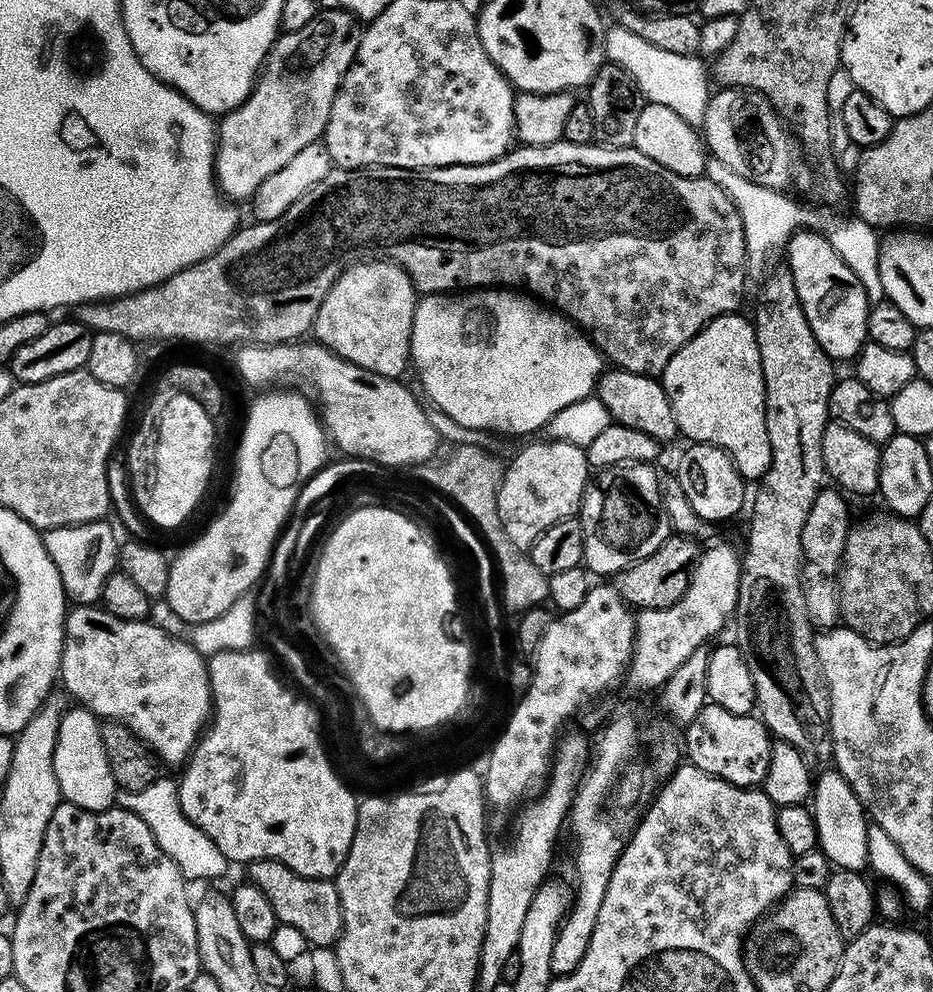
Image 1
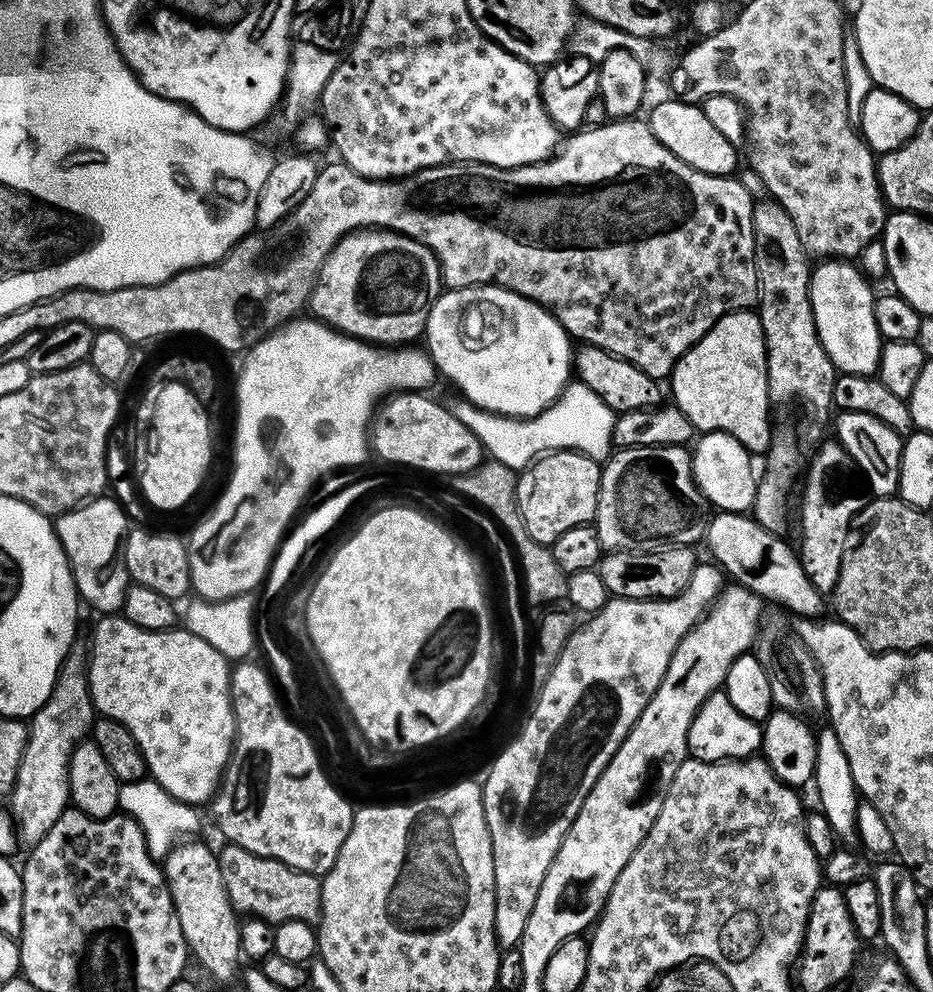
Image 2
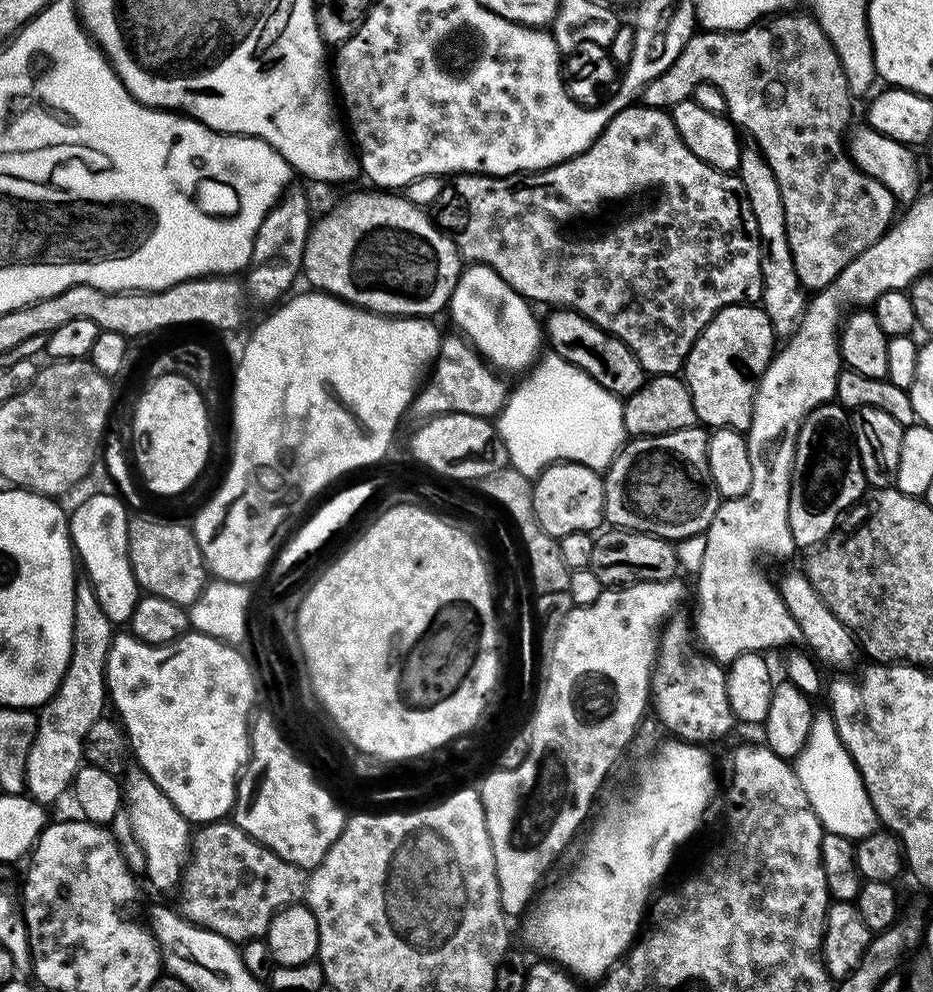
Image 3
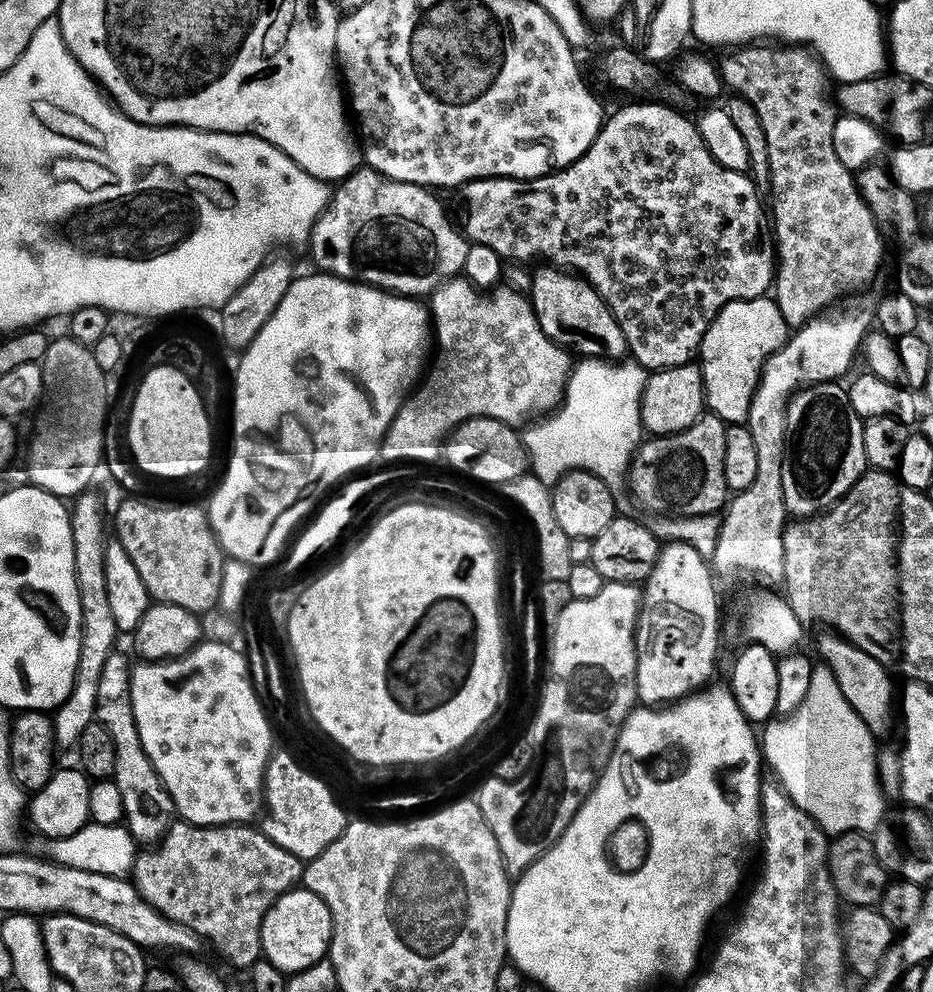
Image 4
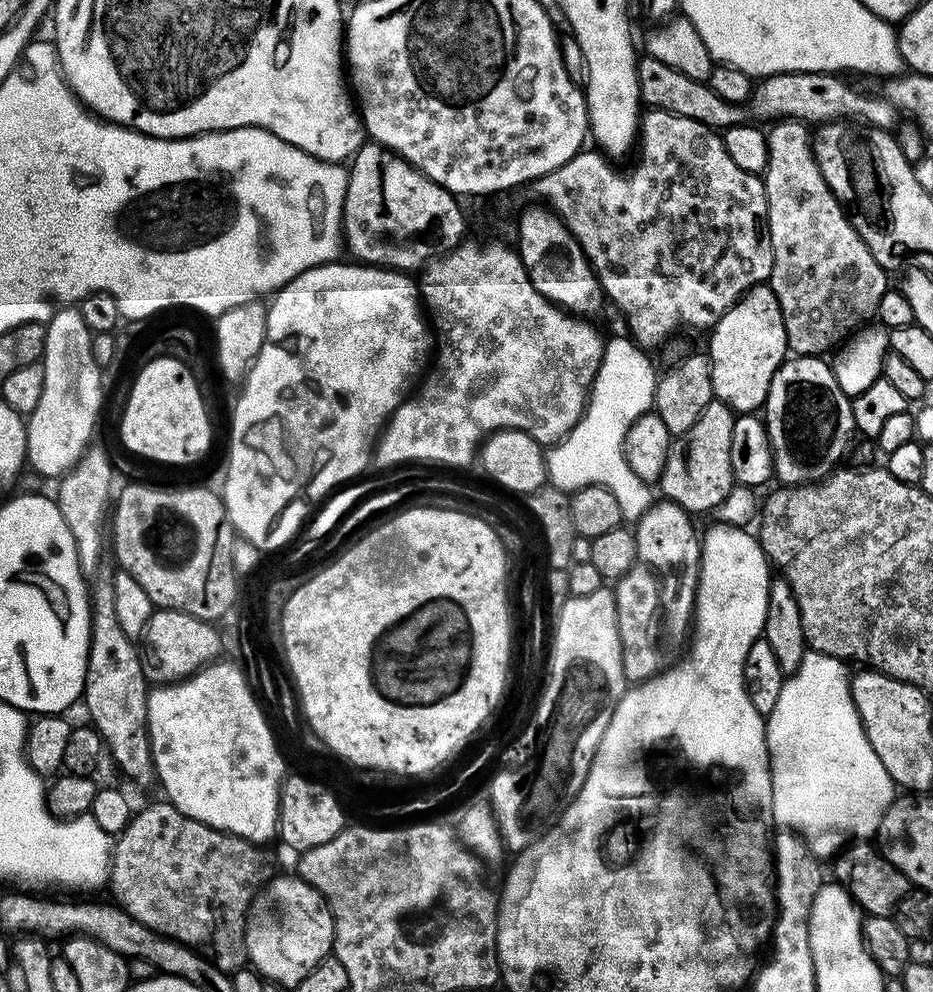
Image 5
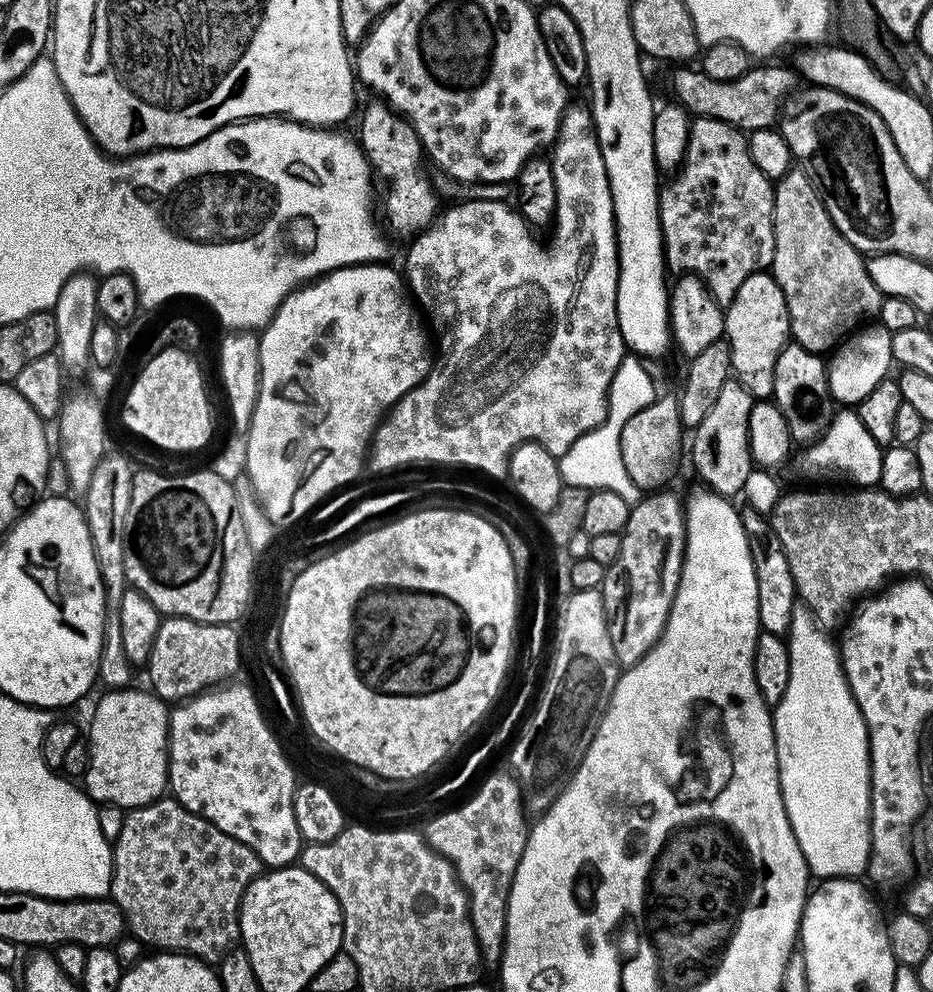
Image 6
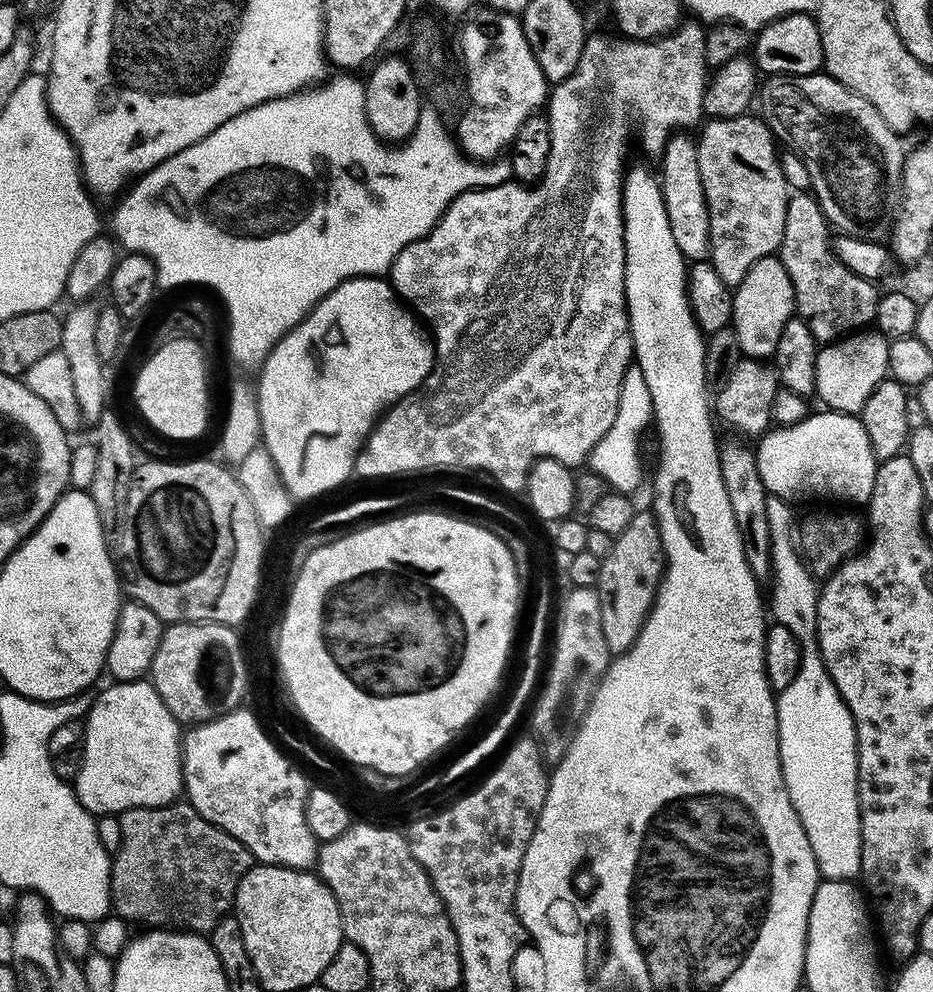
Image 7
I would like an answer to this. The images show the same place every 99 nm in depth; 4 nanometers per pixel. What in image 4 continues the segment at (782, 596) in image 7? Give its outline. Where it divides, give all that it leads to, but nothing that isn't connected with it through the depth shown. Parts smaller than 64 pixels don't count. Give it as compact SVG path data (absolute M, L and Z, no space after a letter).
M825 666L813 667L809 689L800 705L789 716L773 718L763 725L762 760L772 767L779 787L806 815L812 817L825 833L876 831L886 813L884 796L876 781L876 764L872 761L873 733L860 720L855 710L843 697L834 674Z

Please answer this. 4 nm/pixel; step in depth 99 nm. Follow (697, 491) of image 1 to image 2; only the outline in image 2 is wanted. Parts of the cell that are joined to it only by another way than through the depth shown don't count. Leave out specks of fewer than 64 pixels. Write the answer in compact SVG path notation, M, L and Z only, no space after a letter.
M706 432L699 439L691 445L690 451L692 477L700 495L709 505L713 504L713 509L747 513L753 507L758 480L757 475L752 474L753 457L744 449L742 442L738 442L738 438L729 432Z

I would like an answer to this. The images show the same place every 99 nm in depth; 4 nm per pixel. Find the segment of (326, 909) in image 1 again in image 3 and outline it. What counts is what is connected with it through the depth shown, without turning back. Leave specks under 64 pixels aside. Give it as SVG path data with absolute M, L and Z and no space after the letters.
M213 822L195 833L188 866L178 888L178 908L192 923L222 934L231 944L243 946L247 940L267 937L280 909L307 897L308 878L305 869L262 846L236 823Z

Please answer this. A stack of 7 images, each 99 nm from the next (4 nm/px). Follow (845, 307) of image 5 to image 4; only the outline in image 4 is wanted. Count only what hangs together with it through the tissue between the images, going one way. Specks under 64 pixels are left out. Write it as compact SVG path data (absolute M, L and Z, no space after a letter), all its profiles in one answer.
M756 42L751 46L736 46L725 52L728 53L721 60L718 60L720 78L729 89L733 88L731 91L735 95L741 96L754 108L758 114L758 122L762 122L762 134L766 134L766 154L769 155L770 160L768 184L770 189L772 188L770 228L774 233L774 299L778 310L782 310L782 318L786 318L789 329L795 330L804 327L808 321L821 315L825 310L831 309L845 294L856 294L867 289L864 287L875 278L876 271L880 268L880 259L884 256L884 242L880 238L882 230L877 224L875 216L866 206L866 202L860 197L860 189L856 186L853 173L845 164L838 162L838 154L834 154L832 135L838 119L838 108L830 95L830 88L828 92L830 77L824 65L821 64L820 57L804 46L773 46L768 42Z

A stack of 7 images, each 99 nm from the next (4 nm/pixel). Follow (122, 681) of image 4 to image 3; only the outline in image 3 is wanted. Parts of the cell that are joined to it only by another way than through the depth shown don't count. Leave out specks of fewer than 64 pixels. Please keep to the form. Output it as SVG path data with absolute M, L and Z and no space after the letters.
M132 766L132 769L122 776L122 808L127 815L128 825L132 828L134 838L144 855L143 875L148 875L149 882L158 891L168 892L172 887L173 891L181 883L184 869L188 866L194 839L193 825L176 809L174 802L170 802L170 798L162 794L162 790L150 778L150 774L143 772L139 766Z

